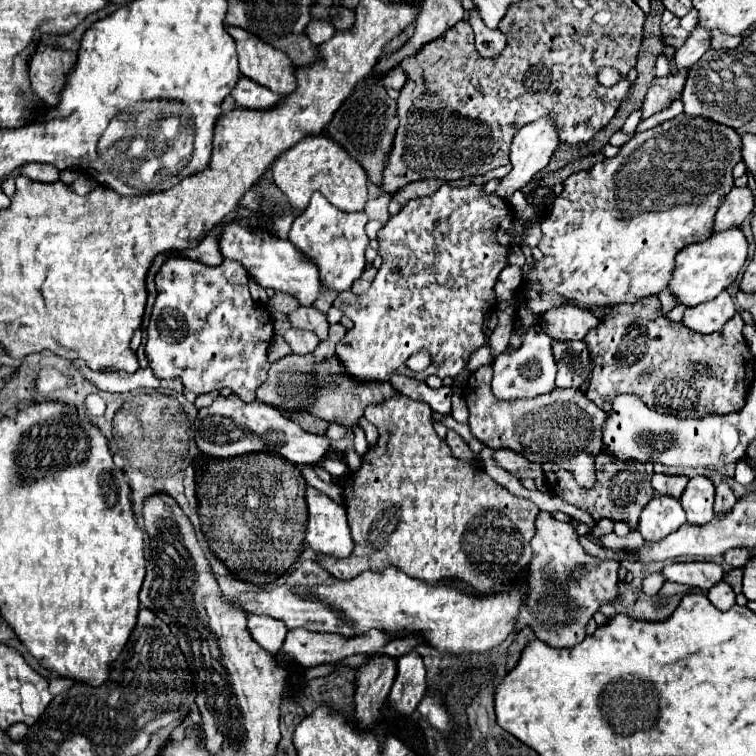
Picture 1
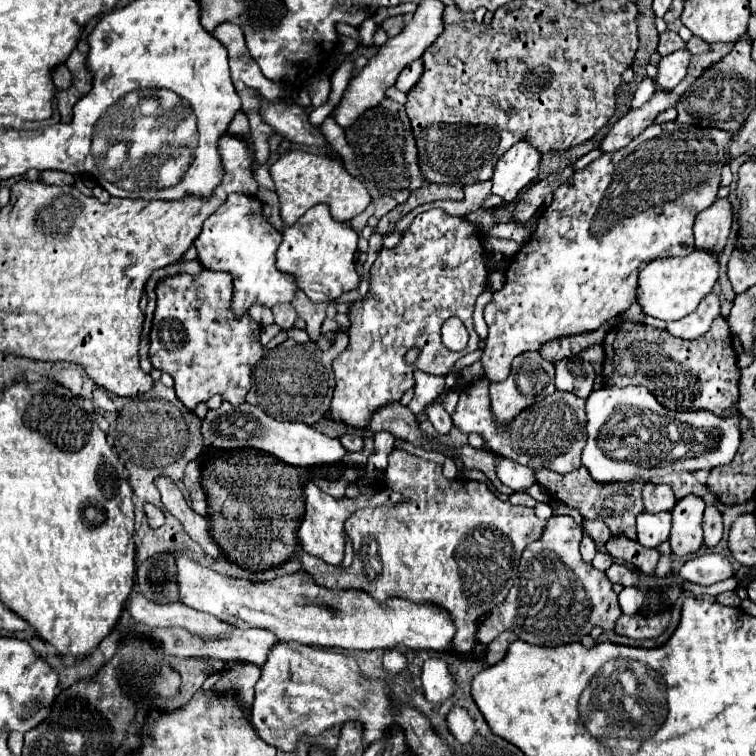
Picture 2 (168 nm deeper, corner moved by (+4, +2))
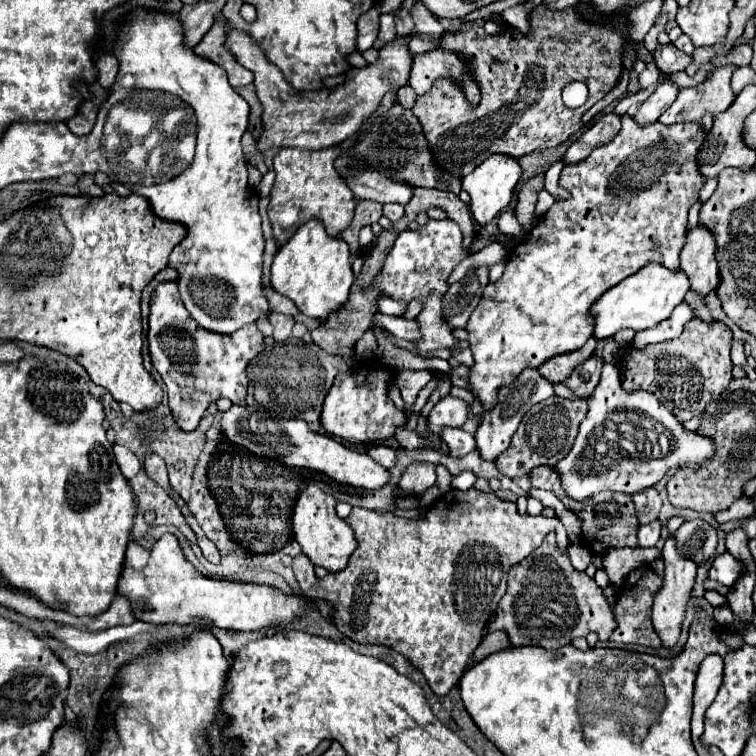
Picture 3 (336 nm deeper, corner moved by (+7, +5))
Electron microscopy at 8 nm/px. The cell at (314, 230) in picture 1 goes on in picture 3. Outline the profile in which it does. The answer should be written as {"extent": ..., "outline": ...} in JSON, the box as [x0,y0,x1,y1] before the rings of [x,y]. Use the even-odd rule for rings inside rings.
{"extent":[272,219,354,317],"outline":[[[310,219],[306,221],[276,253],[274,263],[272,263],[272,287],[290,297],[298,309],[308,315],[308,317],[328,317],[330,311],[338,309],[340,305],[344,305],[348,301],[348,293],[350,287],[354,283],[354,271],[352,271],[352,261],[350,261],[350,247],[344,239],[340,237],[332,237],[326,233],[324,223],[320,219]]]}

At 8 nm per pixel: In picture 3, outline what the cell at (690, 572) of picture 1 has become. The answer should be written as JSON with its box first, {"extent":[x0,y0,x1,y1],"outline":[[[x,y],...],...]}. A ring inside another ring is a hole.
{"extent":[708,551,742,587],"outline":[[[728,551],[722,553],[722,555],[716,555],[710,569],[708,569],[708,579],[712,581],[718,581],[726,587],[732,587],[734,581],[740,577],[740,571],[742,571],[742,565],[738,559],[734,559]]]}

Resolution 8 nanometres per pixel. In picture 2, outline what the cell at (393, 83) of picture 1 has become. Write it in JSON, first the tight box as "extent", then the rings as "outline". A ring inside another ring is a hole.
{"extent":[395,58,423,92],"outline":[[[419,58],[419,60],[411,62],[411,64],[401,72],[401,76],[397,78],[397,84],[395,84],[395,86],[397,86],[401,92],[409,92],[409,90],[419,82],[421,74],[423,74],[423,60]]]}

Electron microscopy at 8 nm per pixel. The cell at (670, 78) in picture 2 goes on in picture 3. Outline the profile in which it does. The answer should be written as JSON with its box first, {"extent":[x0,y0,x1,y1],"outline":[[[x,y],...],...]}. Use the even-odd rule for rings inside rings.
{"extent":[634,73,678,125],"outline":[[[672,73],[662,75],[662,81],[654,89],[654,93],[646,99],[646,103],[640,107],[640,111],[634,115],[638,125],[648,125],[658,121],[658,117],[674,103],[678,93],[678,85],[672,79]]]}

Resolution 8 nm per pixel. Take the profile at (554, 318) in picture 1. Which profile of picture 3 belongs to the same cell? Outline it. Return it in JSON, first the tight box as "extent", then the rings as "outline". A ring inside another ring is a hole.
{"extent":[538,337,598,383],"outline":[[[590,337],[580,351],[574,351],[574,353],[568,353],[568,355],[556,355],[556,359],[550,359],[548,363],[542,363],[538,369],[552,383],[562,383],[578,363],[582,363],[584,359],[588,359],[594,353],[596,343],[598,343],[598,339]]]}

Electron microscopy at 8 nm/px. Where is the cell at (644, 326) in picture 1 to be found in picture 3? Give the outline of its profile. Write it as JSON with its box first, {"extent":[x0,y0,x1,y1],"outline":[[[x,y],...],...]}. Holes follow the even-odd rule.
{"extent":[620,319,732,421],"outline":[[[692,319],[684,327],[682,337],[678,337],[678,339],[648,345],[648,347],[644,347],[644,351],[632,351],[632,343],[628,343],[620,351],[620,359],[626,361],[626,369],[624,371],[620,369],[622,385],[626,391],[646,389],[646,391],[654,393],[658,397],[658,401],[664,407],[668,407],[680,421],[690,421],[692,417],[700,415],[704,411],[704,407],[708,407],[708,403],[712,403],[712,399],[718,399],[726,391],[726,387],[732,379],[730,341],[732,341],[732,331],[722,321],[706,323],[702,319]]]}

